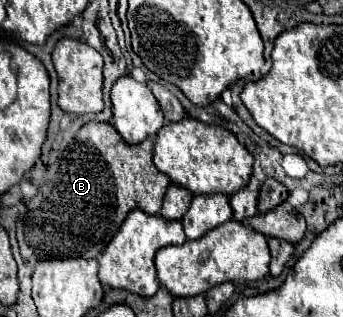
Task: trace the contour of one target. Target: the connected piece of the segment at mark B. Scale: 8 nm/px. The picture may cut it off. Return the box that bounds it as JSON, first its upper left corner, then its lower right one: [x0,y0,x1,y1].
[16,122,170,260]

